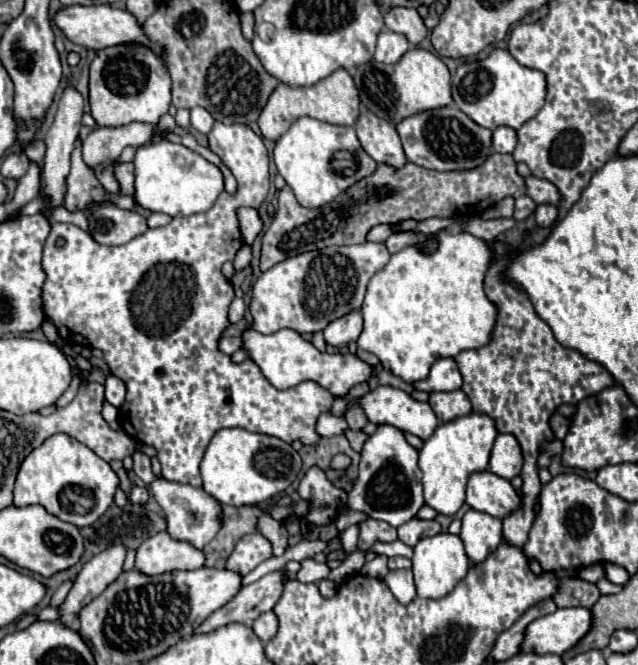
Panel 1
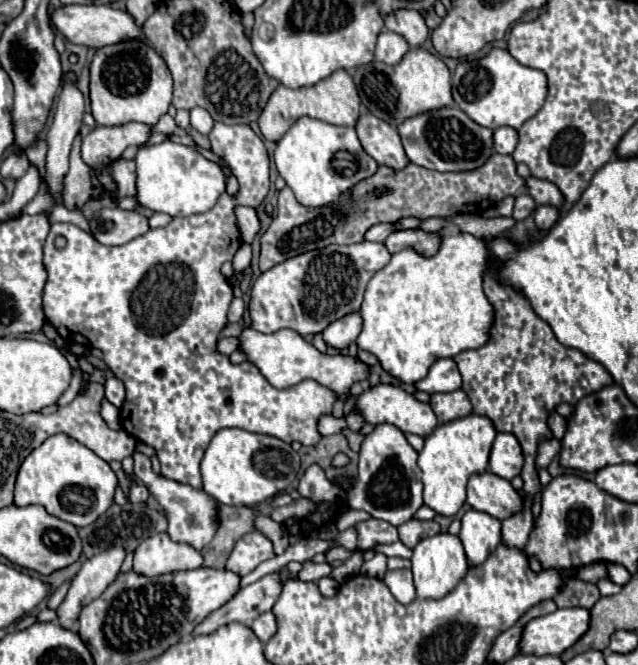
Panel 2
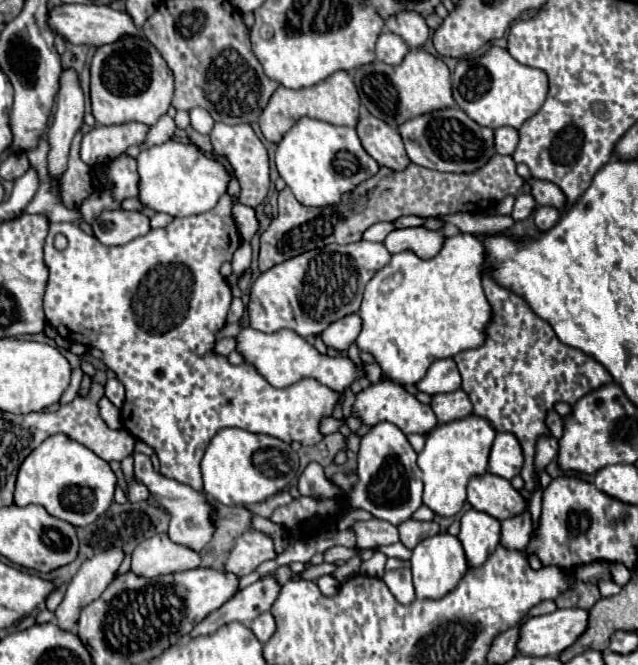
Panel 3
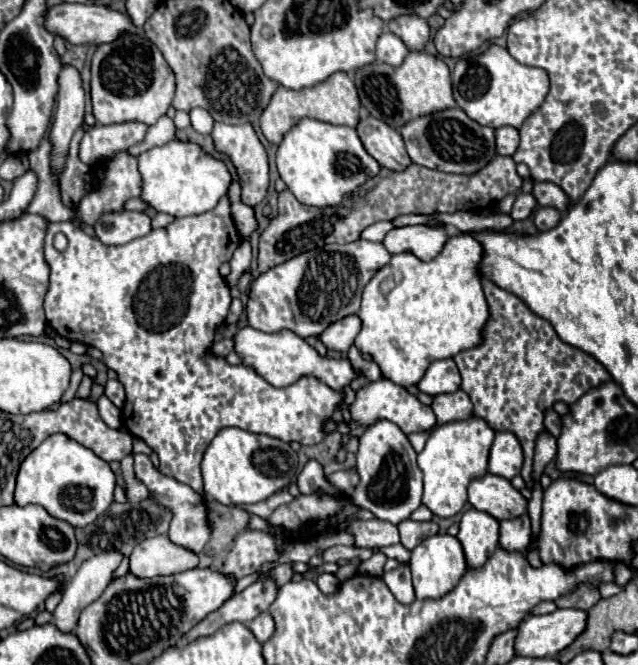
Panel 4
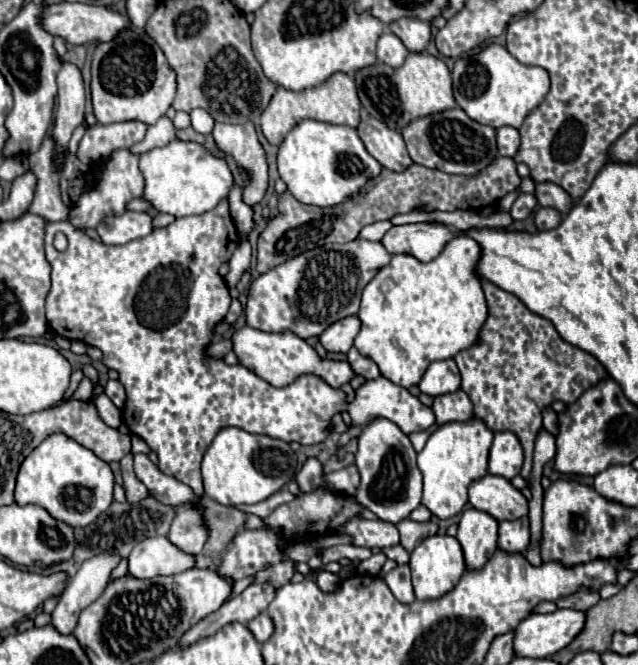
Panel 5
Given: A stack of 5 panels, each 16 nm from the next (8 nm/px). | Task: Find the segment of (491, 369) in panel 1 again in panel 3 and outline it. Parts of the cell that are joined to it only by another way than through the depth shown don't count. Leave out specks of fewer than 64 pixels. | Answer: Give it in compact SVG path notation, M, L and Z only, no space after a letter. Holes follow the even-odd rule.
M490 276L482 278L482 286L488 298L488 304L492 308L492 318L486 328L486 340L480 348L470 348L470 350L456 354L454 362L458 364L458 370L462 374L462 390L468 394L470 402L474 404L474 414L484 416L492 424L492 428L496 428L496 432L512 432L522 444L524 466L522 466L520 476L526 482L524 488L528 492L534 492L538 484L538 480L534 478L534 452L536 452L538 438L542 434L548 434L546 424L544 424L546 412L552 410L556 402L576 404L584 394L600 388L602 384L612 382L612 376L600 362L596 362L582 350L562 344L556 332L552 330L552 326L540 316L536 316L518 294L498 286ZM524 512L524 514L514 516L510 520L502 520L500 526L502 526L500 528L500 544L508 550L524 552L530 542L530 534L532 534L530 514Z

